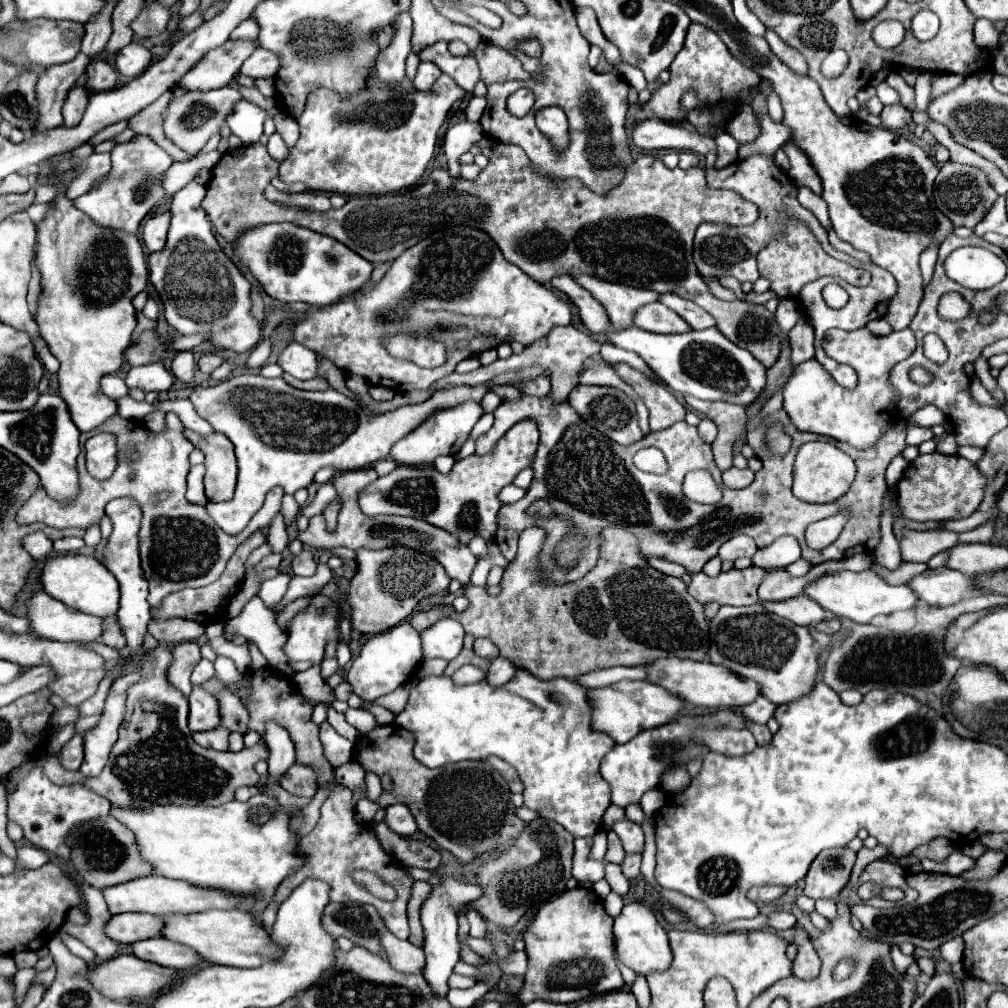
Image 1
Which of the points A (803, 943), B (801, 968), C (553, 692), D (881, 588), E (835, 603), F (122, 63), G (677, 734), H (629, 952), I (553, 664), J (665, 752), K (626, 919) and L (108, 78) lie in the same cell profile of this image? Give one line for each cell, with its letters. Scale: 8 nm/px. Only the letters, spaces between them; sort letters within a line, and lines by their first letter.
A B
C
D E
F
G J
H K
I
L

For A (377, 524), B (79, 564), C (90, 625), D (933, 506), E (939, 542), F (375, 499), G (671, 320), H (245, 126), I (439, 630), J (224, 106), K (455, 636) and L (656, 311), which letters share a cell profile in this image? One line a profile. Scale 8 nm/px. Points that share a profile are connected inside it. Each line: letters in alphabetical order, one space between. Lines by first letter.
A
B
C
D
E
F
G L
H
I K
J

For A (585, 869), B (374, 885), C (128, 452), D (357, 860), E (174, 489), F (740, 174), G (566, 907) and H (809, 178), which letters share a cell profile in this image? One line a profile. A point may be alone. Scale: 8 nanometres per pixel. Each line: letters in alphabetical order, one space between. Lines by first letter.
A
B
C E
D
F
G
H

